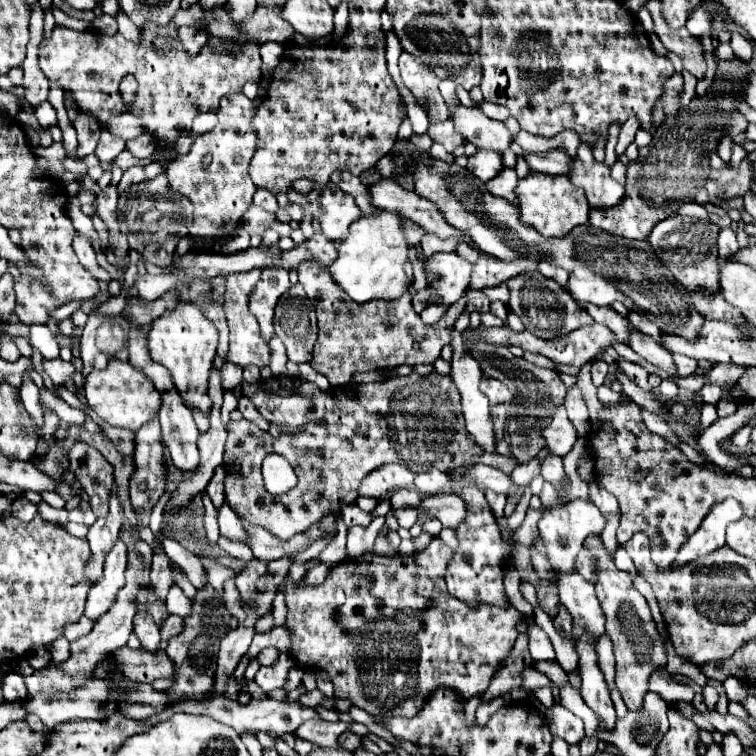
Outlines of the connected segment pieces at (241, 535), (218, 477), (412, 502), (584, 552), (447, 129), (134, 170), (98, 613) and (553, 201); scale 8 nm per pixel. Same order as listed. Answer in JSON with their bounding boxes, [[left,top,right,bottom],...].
[[218,503,248,543],[206,467,224,509],[390,489,422,509],[574,547,596,583],[428,119,464,153],[118,167,144,195],[84,539,128,619],[516,173,590,237]]

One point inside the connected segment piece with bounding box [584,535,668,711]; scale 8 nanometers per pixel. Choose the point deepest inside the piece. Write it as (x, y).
(639, 650)

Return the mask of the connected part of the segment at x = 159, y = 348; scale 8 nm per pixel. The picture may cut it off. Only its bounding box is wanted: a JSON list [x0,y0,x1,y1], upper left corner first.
[148,303,218,415]

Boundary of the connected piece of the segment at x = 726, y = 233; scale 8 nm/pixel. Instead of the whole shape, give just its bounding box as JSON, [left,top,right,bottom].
[718,227,738,259]

